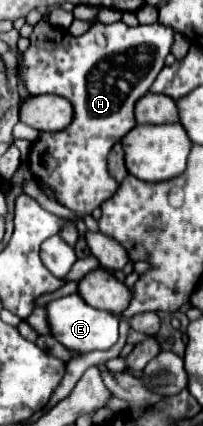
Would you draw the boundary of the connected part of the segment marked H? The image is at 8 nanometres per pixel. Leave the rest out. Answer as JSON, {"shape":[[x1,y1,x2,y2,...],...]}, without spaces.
{"shape":[[48,16,34,26,30,46,18,60,16,76,32,96,58,94,68,98,74,108,74,118,64,130,42,132,32,142,30,172,54,192,58,204,70,208,80,220,116,192,118,182,108,174,106,156,136,126,134,104,150,90,162,70,164,58,170,54,172,36,174,30,160,22,140,24,136,28,124,22,94,22,82,36,54,28]]}

